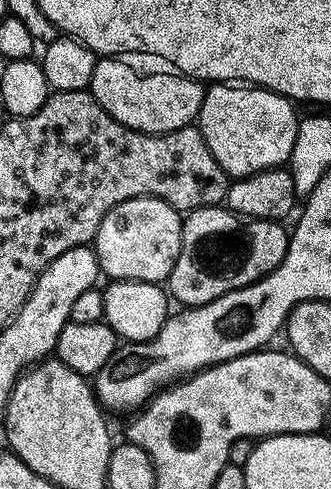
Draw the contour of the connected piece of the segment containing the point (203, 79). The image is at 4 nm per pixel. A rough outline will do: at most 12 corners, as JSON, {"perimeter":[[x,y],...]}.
{"perimeter":[[115,50],[96,64],[90,92],[112,119],[140,134],[193,125],[196,112],[144,112],[146,78],[207,92],[162,54]]}

